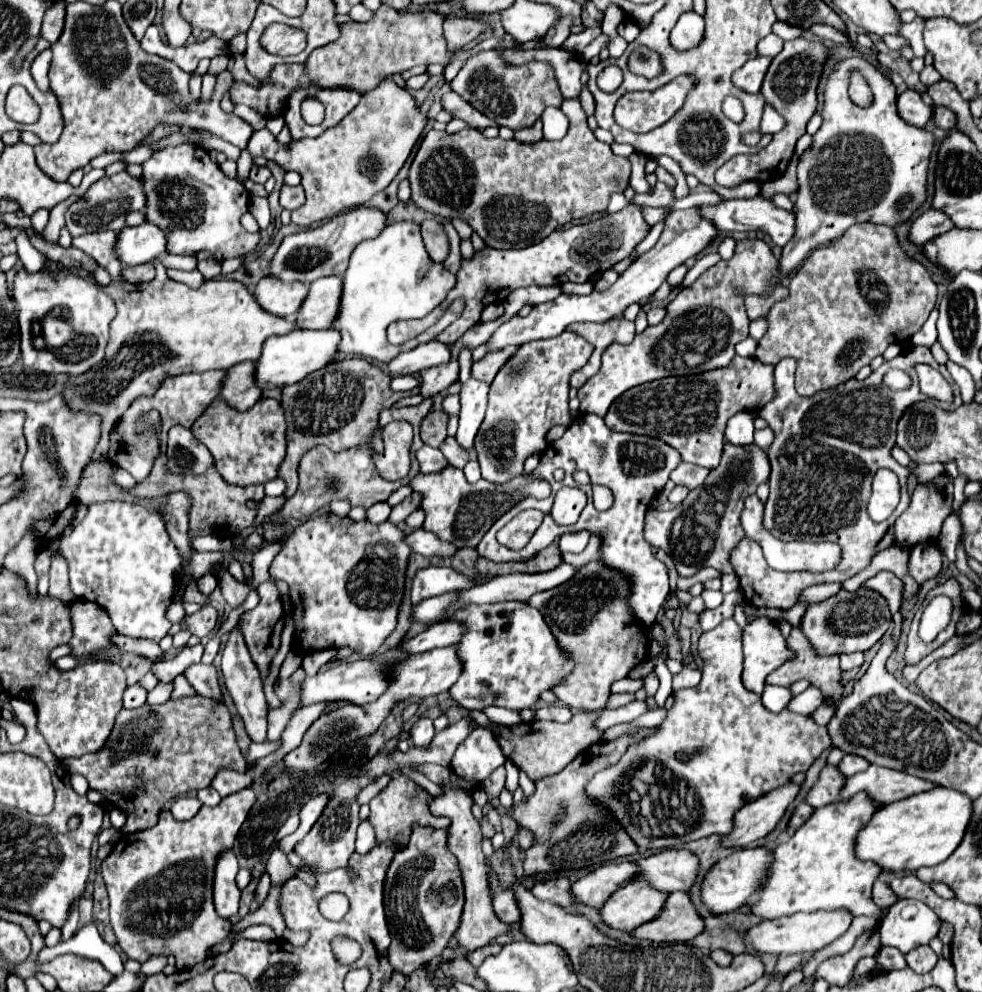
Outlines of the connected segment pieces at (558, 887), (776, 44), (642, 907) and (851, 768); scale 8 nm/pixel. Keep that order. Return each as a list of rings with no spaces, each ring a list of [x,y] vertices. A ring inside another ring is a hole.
[[[560,877],[560,879],[550,879],[550,881],[536,881],[532,887],[532,893],[542,899],[556,903],[560,907],[572,907],[574,901],[570,901],[570,879]]]
[[[770,33],[768,37],[764,37],[764,39],[758,43],[758,55],[774,57],[780,49],[782,49],[782,39],[776,37],[774,33]]]
[[[628,881],[618,891],[614,891],[600,909],[602,921],[620,931],[632,931],[646,921],[652,921],[666,901],[666,893],[642,885],[642,881]]]
[[[844,755],[844,759],[840,761],[838,765],[838,771],[844,775],[844,777],[850,777],[854,773],[860,773],[868,767],[868,761],[862,761],[862,757],[854,757],[854,755]]]

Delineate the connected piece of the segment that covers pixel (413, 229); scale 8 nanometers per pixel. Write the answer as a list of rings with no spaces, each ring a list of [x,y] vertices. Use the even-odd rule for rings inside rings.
[[[392,223],[376,239],[360,243],[350,257],[350,265],[344,273],[340,309],[332,323],[342,339],[338,343],[338,355],[350,353],[364,359],[390,361],[394,353],[402,349],[412,349],[414,345],[426,343],[424,339],[414,339],[404,345],[392,345],[386,339],[386,327],[398,319],[422,319],[436,305],[440,305],[448,291],[456,284],[456,276],[434,263],[422,243],[418,223]]]

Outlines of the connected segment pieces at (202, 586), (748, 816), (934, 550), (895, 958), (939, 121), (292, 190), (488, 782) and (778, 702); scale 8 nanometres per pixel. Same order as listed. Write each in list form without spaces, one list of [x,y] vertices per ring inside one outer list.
[[[212,573],[200,577],[200,581],[198,581],[198,589],[200,589],[204,595],[210,595],[216,587],[218,587],[218,579],[216,579],[216,575],[212,575]]]
[[[786,783],[754,801],[748,801],[734,813],[734,829],[732,833],[722,835],[722,845],[740,849],[766,837],[776,827],[788,805],[796,799],[798,789],[798,785]]]
[[[934,541],[930,545],[922,543],[910,549],[910,573],[918,583],[936,577],[940,569],[942,569],[942,551]]]
[[[882,947],[882,949],[880,949],[878,963],[880,963],[886,971],[894,971],[894,969],[904,969],[904,967],[906,967],[904,955],[902,955],[898,949],[894,949],[894,947]]]
[[[934,105],[934,123],[940,129],[948,131],[948,129],[954,129],[956,127],[956,117],[954,117],[954,113],[950,109],[946,109],[942,105]]]
[[[284,185],[284,187],[282,187],[282,191],[280,191],[280,205],[282,205],[284,209],[294,211],[294,209],[298,209],[302,203],[304,203],[304,189],[302,189],[302,185],[298,185],[298,187]]]
[[[498,767],[488,779],[482,781],[482,787],[484,787],[484,791],[488,793],[490,799],[494,799],[494,797],[500,795],[500,791],[504,789],[504,779],[506,779],[506,769]]]
[[[766,685],[764,689],[764,695],[762,695],[762,705],[768,709],[768,711],[774,711],[774,713],[780,713],[792,699],[794,695],[790,695],[790,689],[788,687],[770,687]]]

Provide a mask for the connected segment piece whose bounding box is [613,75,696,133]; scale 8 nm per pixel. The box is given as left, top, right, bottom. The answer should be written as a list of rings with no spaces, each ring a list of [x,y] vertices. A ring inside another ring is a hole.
[[[680,75],[680,77],[672,79],[668,85],[660,87],[660,89],[642,91],[642,93],[626,93],[616,103],[613,113],[614,120],[623,129],[640,131],[640,133],[652,131],[652,129],[660,127],[662,123],[666,123],[684,105],[686,95],[694,85],[696,85],[694,75]]]

